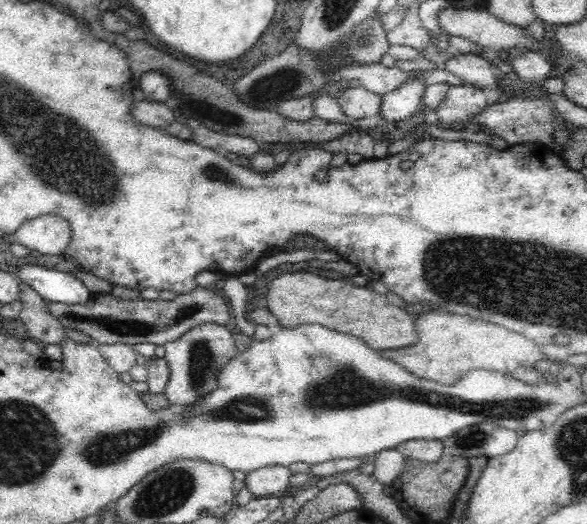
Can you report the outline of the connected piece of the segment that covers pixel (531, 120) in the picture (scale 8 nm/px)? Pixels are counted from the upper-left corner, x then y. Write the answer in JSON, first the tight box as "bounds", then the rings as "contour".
{"bounds":[468,95,563,154],"contour":[[[543,95],[536,98],[513,98],[504,103],[498,102],[472,115],[468,122],[472,121],[480,127],[488,127],[490,131],[494,131],[494,137],[504,139],[508,147],[519,145],[520,142],[534,142],[534,144],[540,142],[541,145],[548,146],[554,153],[559,154],[563,147],[556,144],[552,136],[552,133],[558,131],[560,127],[558,118],[556,106],[552,104],[550,96]]]}

